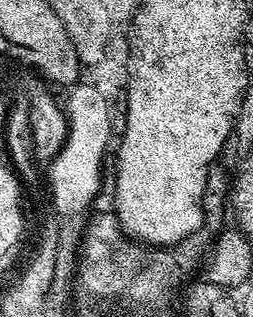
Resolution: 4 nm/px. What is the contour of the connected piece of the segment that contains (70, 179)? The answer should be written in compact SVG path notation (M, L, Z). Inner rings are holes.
M77 84L67 91L68 139L55 159L50 163L52 171L48 182L52 185L50 201L57 215L70 216L76 206L93 205L96 193L102 190L101 165L105 161L108 141L112 138L112 110L109 99L89 84Z

